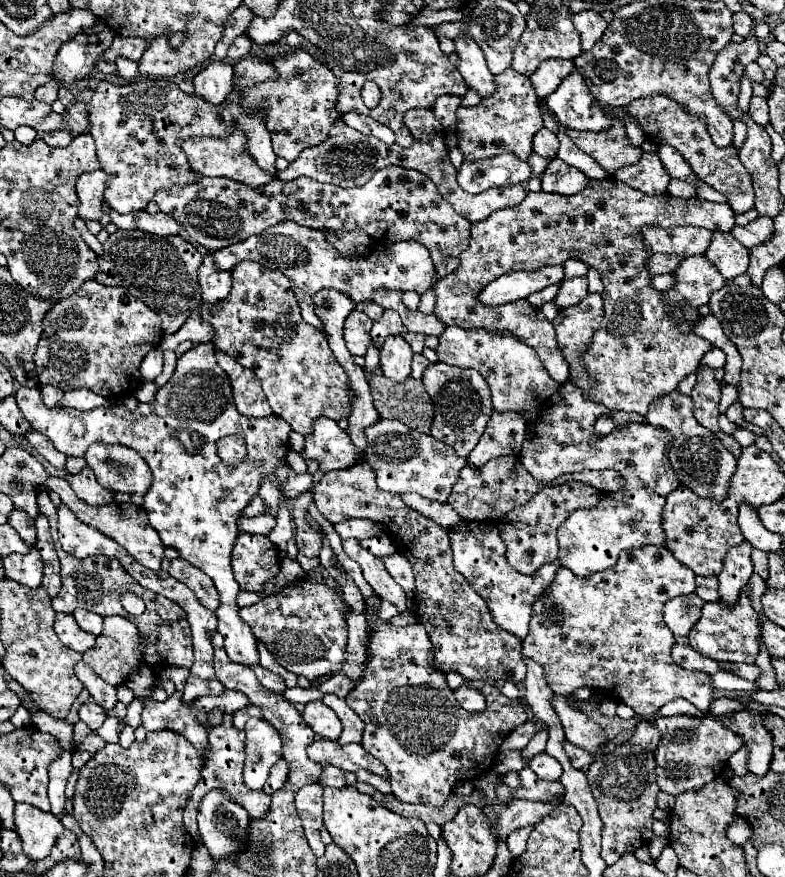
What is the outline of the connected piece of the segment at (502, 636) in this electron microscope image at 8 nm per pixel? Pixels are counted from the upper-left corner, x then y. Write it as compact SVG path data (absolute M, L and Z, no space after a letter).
M365 461L323 475L323 479L313 487L313 499L321 515L331 523L339 523L349 517L379 523L383 531L391 535L397 551L409 559L417 585L413 597L415 613L419 623L423 623L429 633L439 671L457 671L465 679L479 681L503 679L521 683L525 679L527 667L521 657L521 639L509 635L505 629L493 623L489 609L485 609L485 601L455 571L447 529L405 507L405 503L401 503L401 495L377 489L373 469L369 469Z

